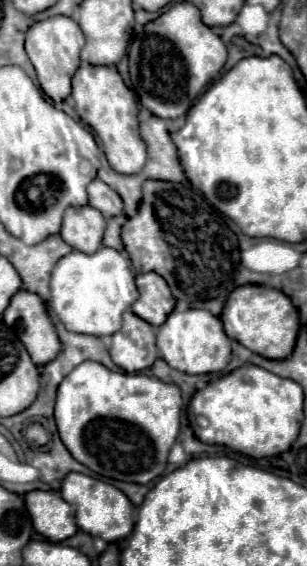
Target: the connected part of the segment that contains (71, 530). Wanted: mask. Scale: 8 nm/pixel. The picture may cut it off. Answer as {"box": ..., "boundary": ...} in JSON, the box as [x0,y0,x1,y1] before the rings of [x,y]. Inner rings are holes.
{"box":[24,491,78,543],"boundary":[[[30,491],[24,499],[34,529],[52,543],[60,543],[78,531],[74,507],[58,491]]]}

